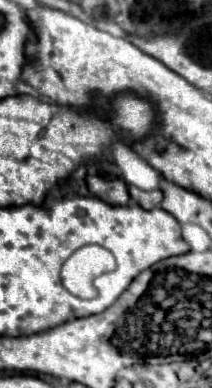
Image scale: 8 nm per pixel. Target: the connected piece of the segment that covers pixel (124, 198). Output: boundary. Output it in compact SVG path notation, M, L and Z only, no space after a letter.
M88 176L88 188L90 192L100 198L102 202L110 206L126 206L130 204L128 188L118 178L106 178L106 176Z

